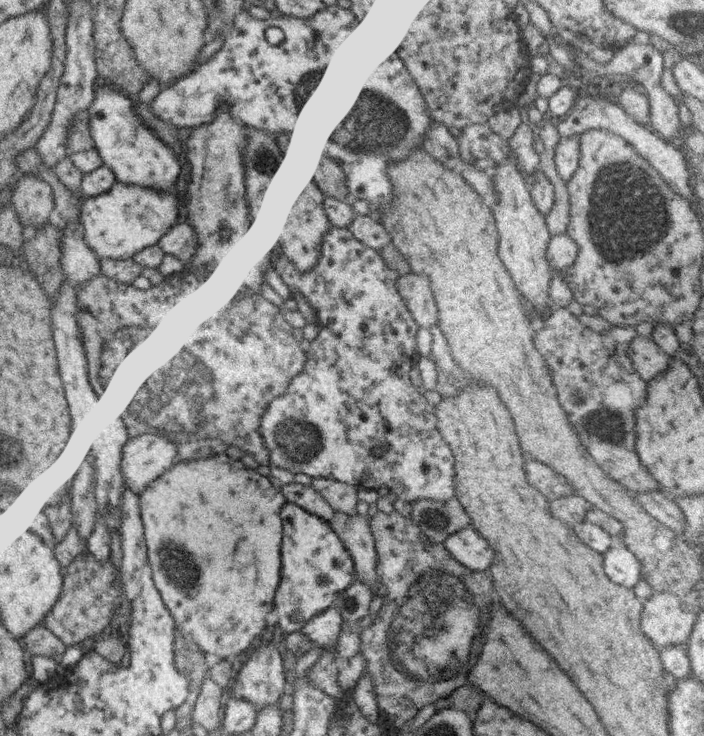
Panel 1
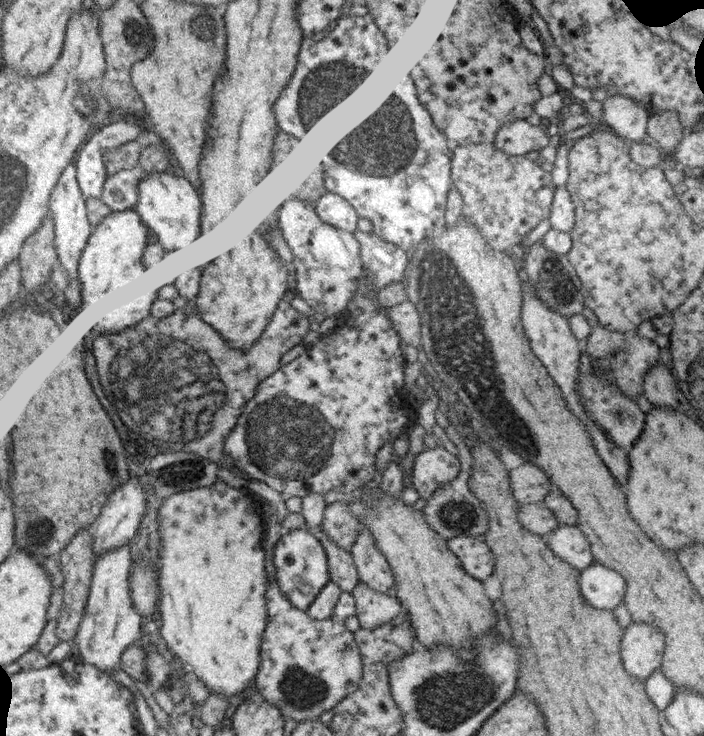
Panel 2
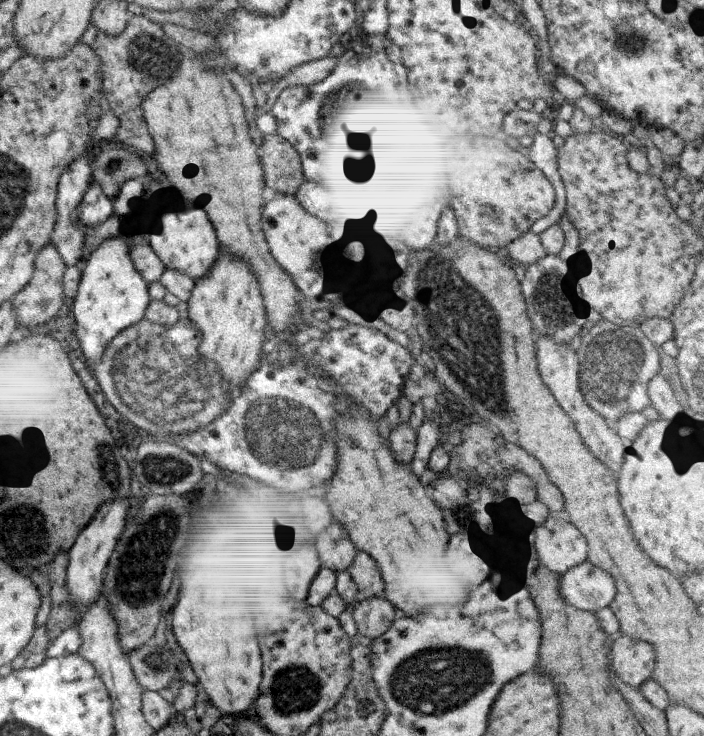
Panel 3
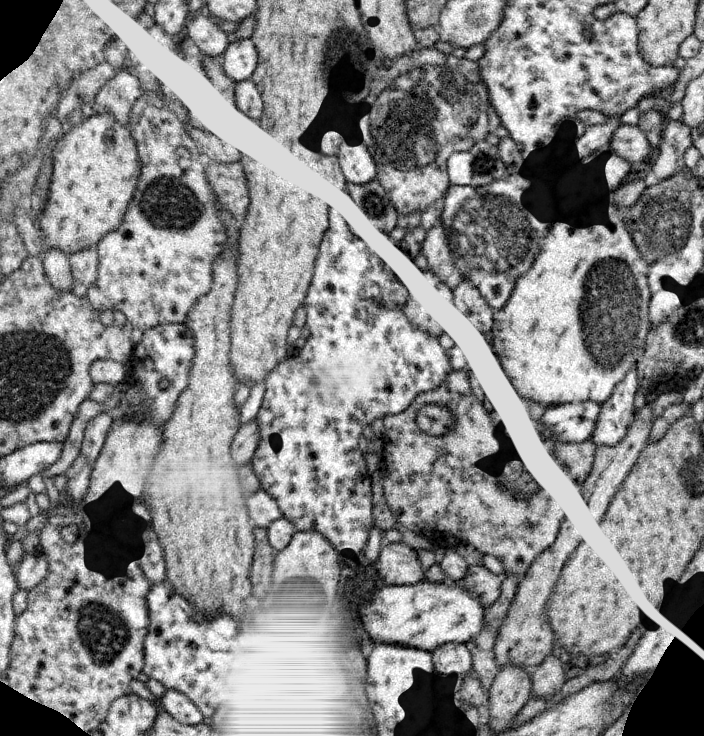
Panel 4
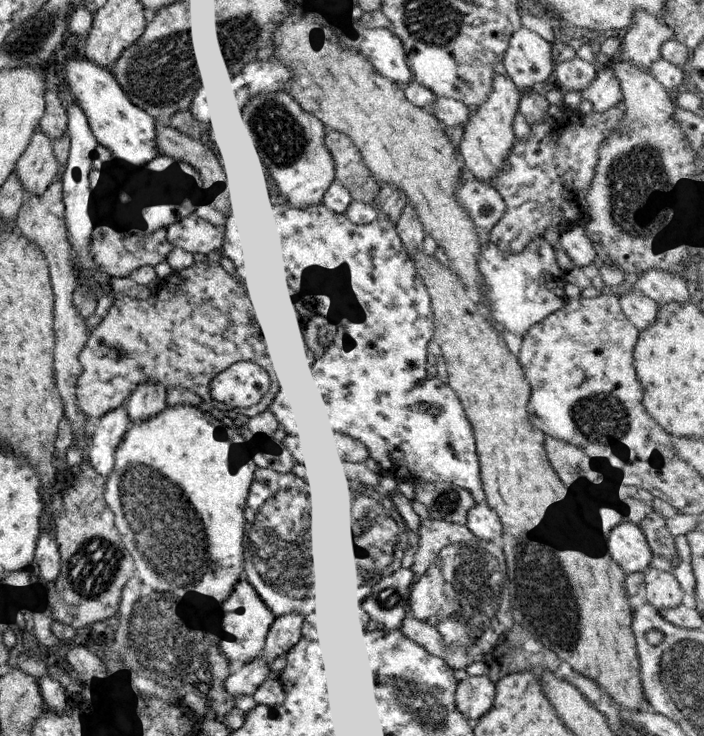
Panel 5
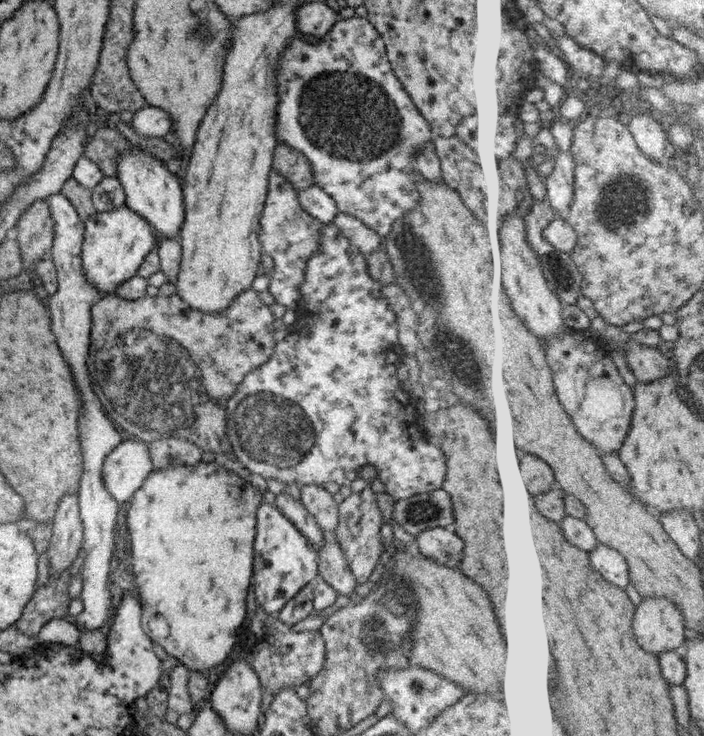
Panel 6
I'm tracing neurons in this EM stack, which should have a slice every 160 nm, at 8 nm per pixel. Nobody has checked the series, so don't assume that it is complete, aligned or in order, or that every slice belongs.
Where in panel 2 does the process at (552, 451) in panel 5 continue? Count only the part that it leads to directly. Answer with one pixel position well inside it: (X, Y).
(529, 485)

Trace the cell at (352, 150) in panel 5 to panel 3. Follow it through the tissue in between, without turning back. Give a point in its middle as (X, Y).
(281, 171)

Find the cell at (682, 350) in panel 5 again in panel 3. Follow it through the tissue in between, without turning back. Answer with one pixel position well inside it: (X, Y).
(667, 486)

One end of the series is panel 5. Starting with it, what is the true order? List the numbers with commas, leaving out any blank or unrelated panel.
5, 4, 1, 6, 2, 3

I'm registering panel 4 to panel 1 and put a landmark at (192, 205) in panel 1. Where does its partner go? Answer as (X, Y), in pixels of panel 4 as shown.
(384, 587)

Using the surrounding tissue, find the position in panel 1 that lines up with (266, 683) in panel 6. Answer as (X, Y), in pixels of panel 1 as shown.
(291, 689)

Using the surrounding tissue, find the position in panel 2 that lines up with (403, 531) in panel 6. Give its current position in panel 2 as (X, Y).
(425, 534)

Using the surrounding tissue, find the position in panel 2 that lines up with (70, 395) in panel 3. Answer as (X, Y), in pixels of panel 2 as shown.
(78, 403)

